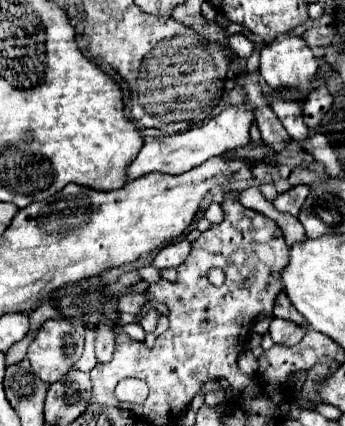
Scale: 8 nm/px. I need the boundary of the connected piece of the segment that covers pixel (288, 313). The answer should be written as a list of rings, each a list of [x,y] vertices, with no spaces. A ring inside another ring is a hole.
[[[284,290],[278,292],[278,296],[276,296],[274,316],[276,318],[284,318],[284,320],[292,320],[292,322],[296,322],[300,326],[308,326],[306,320],[300,316],[300,312],[296,312],[296,308],[292,308],[292,302],[288,300],[288,296],[284,296]]]

